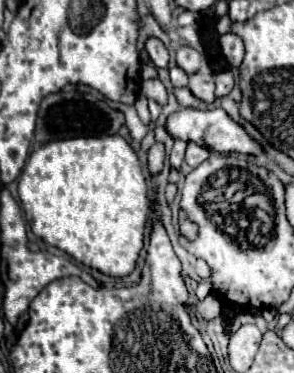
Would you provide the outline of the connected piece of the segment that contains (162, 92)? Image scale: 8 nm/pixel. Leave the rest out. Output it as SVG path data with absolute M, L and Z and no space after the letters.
M148 79L148 81L144 81L142 83L142 93L146 97L150 97L150 99L156 99L160 105L164 105L166 103L166 97L168 97L164 85L160 83L160 79Z

